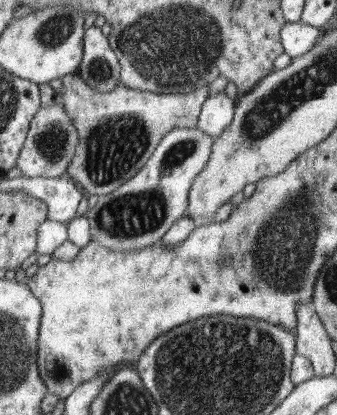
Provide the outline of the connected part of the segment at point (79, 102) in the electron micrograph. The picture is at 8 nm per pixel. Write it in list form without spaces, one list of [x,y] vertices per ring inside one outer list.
[[[78,75],[62,78],[62,92],[56,96],[79,131],[79,145],[68,167],[70,179],[78,181],[90,195],[114,192],[136,176],[140,167],[154,155],[160,141],[176,128],[198,124],[203,104],[210,95],[209,85],[178,94],[150,93],[120,85],[108,93],[94,91]]]

